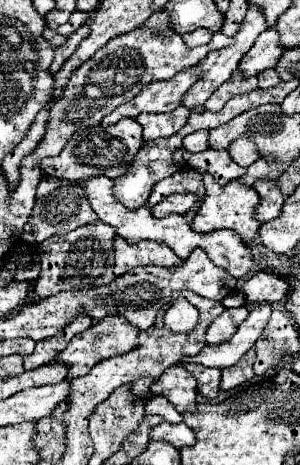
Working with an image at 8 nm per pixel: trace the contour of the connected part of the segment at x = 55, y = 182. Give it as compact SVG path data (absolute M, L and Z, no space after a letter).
M46 176L42 182L40 182L40 186L38 186L38 198L42 198L42 196L48 196L52 190L56 190L60 186L60 180L58 178L50 178L50 176Z

